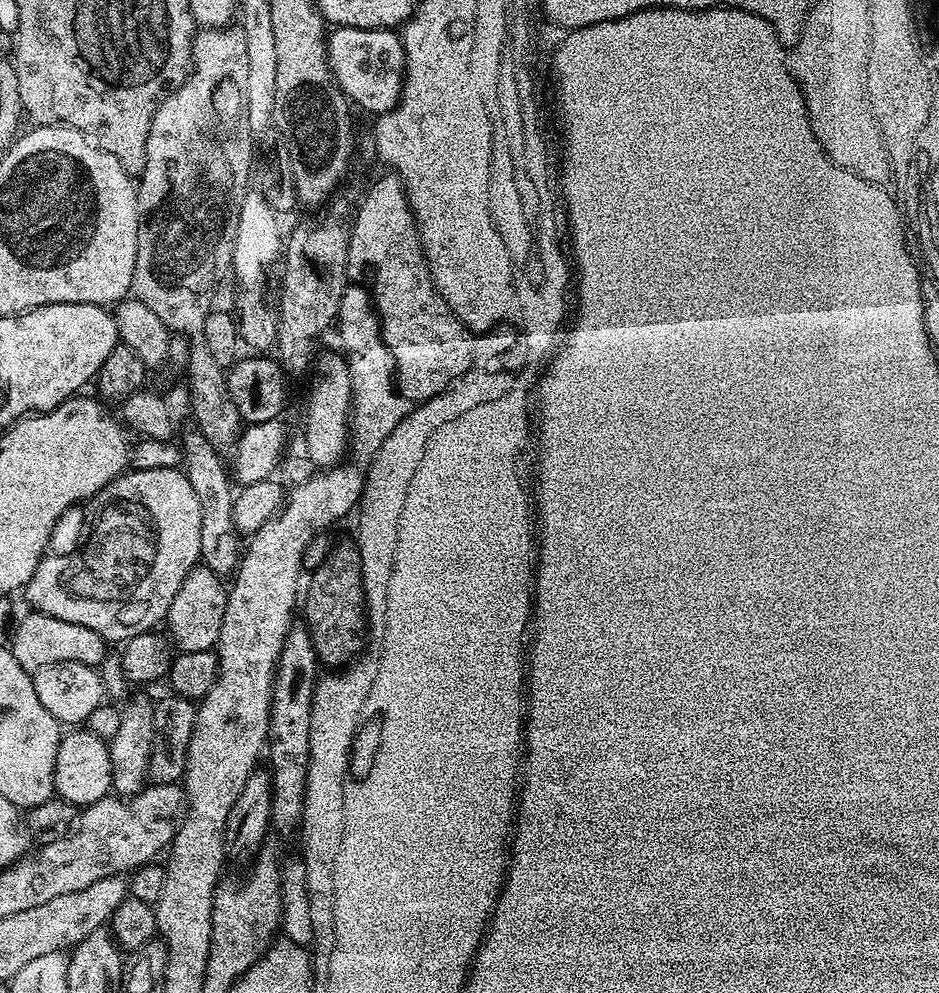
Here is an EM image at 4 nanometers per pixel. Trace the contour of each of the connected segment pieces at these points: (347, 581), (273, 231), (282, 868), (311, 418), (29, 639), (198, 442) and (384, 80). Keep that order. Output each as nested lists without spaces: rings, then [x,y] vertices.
[[[353,539],[352,541],[342,540],[340,542],[338,540],[337,543],[333,545],[332,549],[330,549],[330,552],[327,554],[327,558],[325,558],[324,562],[322,562],[322,564],[320,564],[320,566],[318,566],[311,573],[311,576],[309,578],[311,578],[310,584],[308,586],[307,583],[304,592],[304,595],[306,594],[306,606],[304,608],[306,612],[306,621],[304,622],[309,633],[316,632],[316,637],[312,639],[312,644],[315,647],[316,657],[323,665],[324,663],[330,664],[328,666],[332,668],[338,668],[347,665],[354,659],[357,659],[360,654],[362,654],[362,646],[360,646],[360,644],[366,639],[366,630],[360,627],[360,599],[364,597],[364,571],[362,570],[359,545]]]
[[[250,190],[244,195],[242,210],[238,218],[238,234],[236,245],[232,255],[231,275],[236,276],[240,282],[240,288],[244,291],[244,313],[239,313],[238,323],[240,325],[240,338],[249,349],[264,354],[268,347],[275,345],[278,340],[278,316],[275,311],[267,312],[264,309],[264,291],[268,288],[268,271],[277,267],[282,256],[282,249],[286,240],[280,237],[281,217],[266,202],[263,192]]]
[[[264,842],[255,851],[254,856],[264,856],[264,852],[272,852],[276,856],[276,896],[280,896],[280,912],[276,912],[276,928],[272,928],[272,936],[268,936],[268,944],[252,956],[252,964],[248,970],[256,968],[277,944],[290,943],[300,948],[302,962],[310,962],[309,953],[312,948],[312,928],[308,928],[308,904],[316,900],[316,892],[312,892],[312,882],[308,882],[308,847],[299,842],[293,844],[279,844],[278,842]]]
[[[339,351],[336,352],[324,352],[320,357],[315,357],[316,381],[313,382],[312,393],[308,396],[308,421],[304,424],[304,444],[308,447],[308,456],[320,470],[341,463],[343,456],[340,455],[344,448],[346,452],[350,444],[352,371],[349,370],[345,357]]]
[[[35,610],[29,611],[29,616],[24,616],[16,624],[16,633],[12,636],[12,644],[10,650],[14,654],[14,658],[18,658],[18,662],[30,674],[39,671],[40,668],[46,667],[48,664],[58,663],[84,663],[91,666],[99,666],[106,653],[106,642],[94,630],[90,630],[86,626],[78,626],[74,622],[62,622],[53,616],[47,616]]]
[[[199,432],[186,435],[184,440],[181,439],[180,445],[185,476],[193,487],[201,507],[201,561],[216,575],[231,575],[239,563],[240,538],[233,526],[235,493],[227,465],[225,461],[223,464],[221,453]]]
[[[333,27],[326,36],[326,49],[328,52],[327,71],[339,86],[341,92],[353,105],[365,108],[368,112],[383,114],[398,101],[400,90],[404,86],[404,43],[400,41],[400,32],[387,28],[342,28]]]

